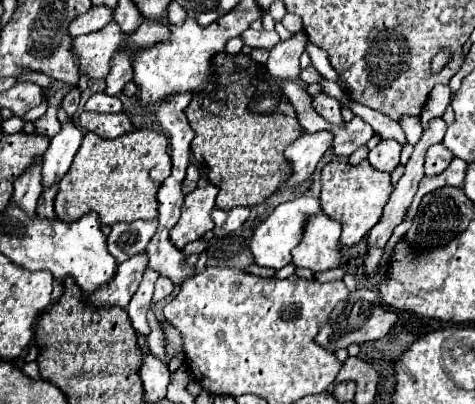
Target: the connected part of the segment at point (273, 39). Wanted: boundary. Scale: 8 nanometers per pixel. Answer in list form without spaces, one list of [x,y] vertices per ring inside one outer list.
[[[246,30],[242,34],[242,40],[250,48],[266,48],[266,50],[272,50],[280,42],[280,36],[276,32],[266,32],[266,30],[260,30],[260,32]]]

